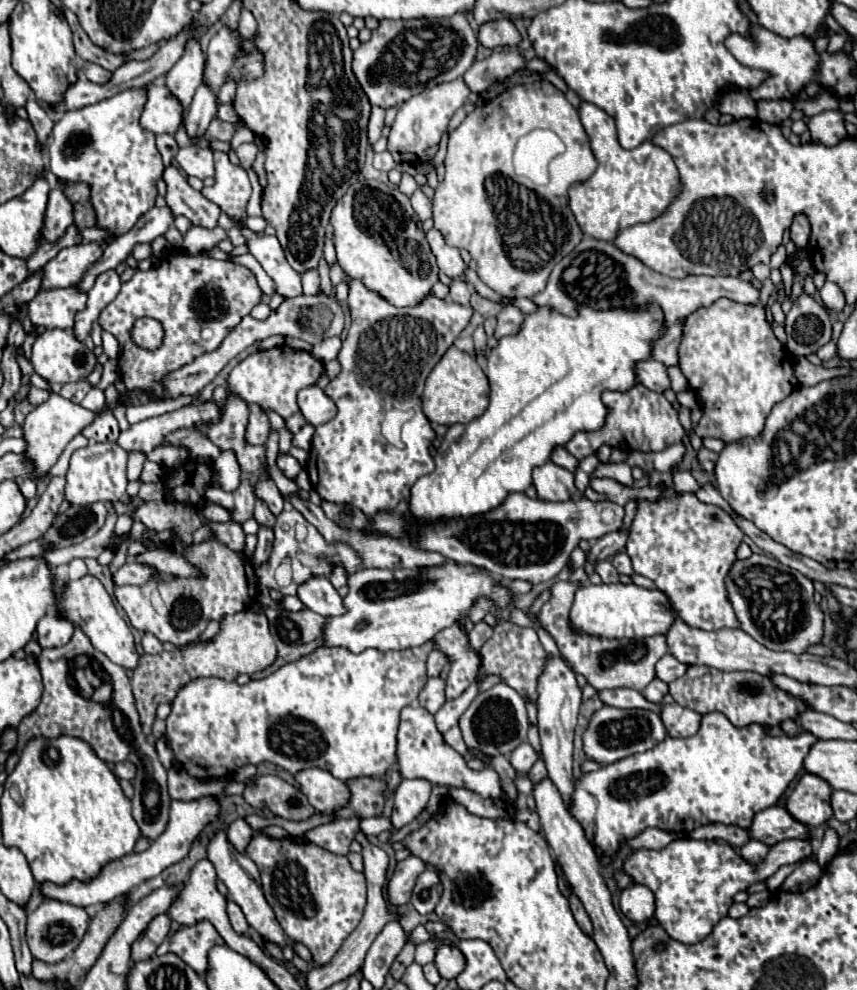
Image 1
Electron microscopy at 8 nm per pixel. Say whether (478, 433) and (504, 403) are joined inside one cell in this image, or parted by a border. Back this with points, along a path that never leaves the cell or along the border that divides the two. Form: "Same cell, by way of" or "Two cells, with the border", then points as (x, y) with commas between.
Same cell, by way of (496, 420)

